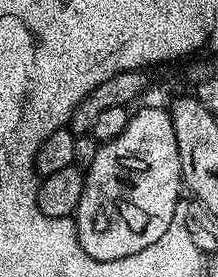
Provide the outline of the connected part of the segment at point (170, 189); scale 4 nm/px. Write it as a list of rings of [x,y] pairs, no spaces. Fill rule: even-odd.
[[[165,107],[142,108],[139,112],[135,111],[131,115],[128,126],[124,128],[123,133],[116,134],[116,138],[105,141],[99,147],[94,161],[85,169],[82,197],[78,203],[78,211],[76,213],[78,241],[82,249],[86,254],[97,260],[115,260],[116,258],[128,258],[128,254],[136,254],[140,250],[144,250],[144,246],[152,246],[152,242],[159,240],[163,236],[164,230],[168,230],[168,226],[175,223],[176,216],[174,216],[174,211],[178,208],[178,191],[183,191],[183,188],[180,150],[176,144],[176,130],[172,128],[172,118],[169,111]]]

